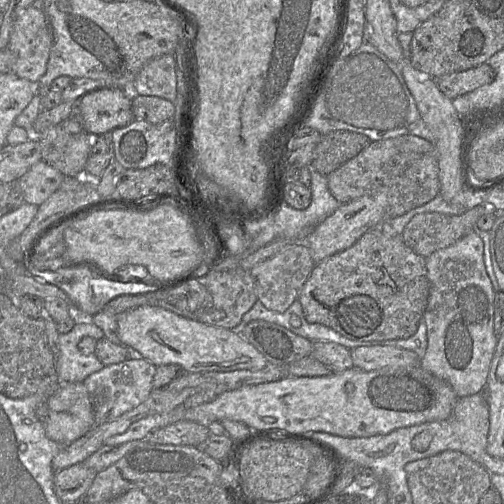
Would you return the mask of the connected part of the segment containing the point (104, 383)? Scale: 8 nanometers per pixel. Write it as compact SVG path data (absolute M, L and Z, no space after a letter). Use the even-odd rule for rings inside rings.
M133 358L118 364L104 366L84 381L93 412L94 427L109 423L144 402L153 390L156 366L143 358Z

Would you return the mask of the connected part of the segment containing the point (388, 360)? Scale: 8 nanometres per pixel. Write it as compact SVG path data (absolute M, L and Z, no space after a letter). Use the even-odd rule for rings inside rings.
M381 345L351 349L351 358L354 367L364 371L420 364L419 356L411 350Z

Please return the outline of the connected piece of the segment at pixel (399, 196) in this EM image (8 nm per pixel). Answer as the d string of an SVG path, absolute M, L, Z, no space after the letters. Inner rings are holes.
M414 135L374 141L329 174L327 180L329 191L340 204L366 195L384 194L387 218L393 218L426 204L439 193L437 151L431 142Z

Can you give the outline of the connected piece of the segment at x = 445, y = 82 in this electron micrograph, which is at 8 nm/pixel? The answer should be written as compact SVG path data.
M487 63L461 72L454 72L436 78L439 90L449 99L466 94L480 86L491 83L495 78L494 69Z

